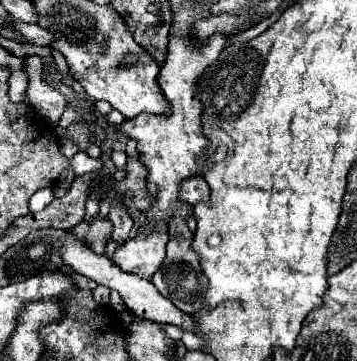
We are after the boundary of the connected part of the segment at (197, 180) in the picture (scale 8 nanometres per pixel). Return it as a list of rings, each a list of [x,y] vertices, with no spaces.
[[[190,177],[180,187],[180,199],[188,205],[196,203],[210,205],[210,187],[202,177]]]

